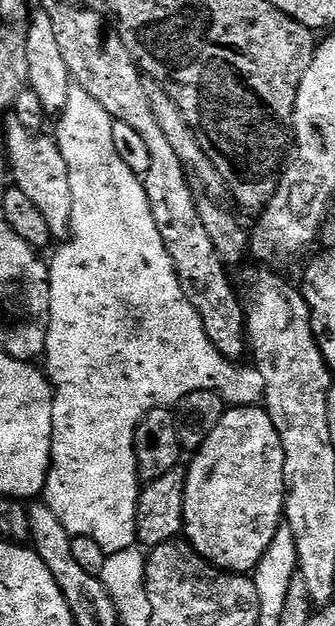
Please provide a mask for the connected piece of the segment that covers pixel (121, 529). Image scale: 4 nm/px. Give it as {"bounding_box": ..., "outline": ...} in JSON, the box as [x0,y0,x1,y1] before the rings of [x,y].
{"bounding_box":[42,84,266,555],"outline":[[[75,84],[70,88],[70,96],[66,100],[66,108],[59,115],[54,131],[58,148],[62,152],[62,160],[66,160],[66,169],[70,171],[70,194],[74,196],[72,209],[72,233],[63,244],[55,247],[56,255],[48,262],[48,279],[50,280],[50,328],[46,332],[46,348],[42,355],[42,366],[48,375],[48,381],[54,391],[52,396],[52,469],[48,471],[48,479],[44,485],[42,500],[58,516],[58,524],[66,528],[72,538],[90,537],[105,550],[107,555],[122,552],[137,545],[136,540],[136,505],[140,499],[142,479],[136,468],[136,429],[141,420],[151,410],[163,410],[175,407],[190,392],[213,390],[229,407],[258,406],[266,396],[266,379],[262,372],[254,368],[248,370],[244,364],[237,364],[222,356],[218,348],[206,336],[206,328],[202,328],[202,316],[186,300],[186,292],[182,292],[182,284],[178,280],[178,272],[174,268],[174,260],[170,260],[170,252],[166,252],[166,244],[162,244],[162,232],[158,232],[158,224],[154,224],[154,216],[150,212],[150,200],[146,196],[146,188],[141,175],[132,169],[126,160],[122,160],[120,148],[114,144],[114,119],[86,88]]]}

